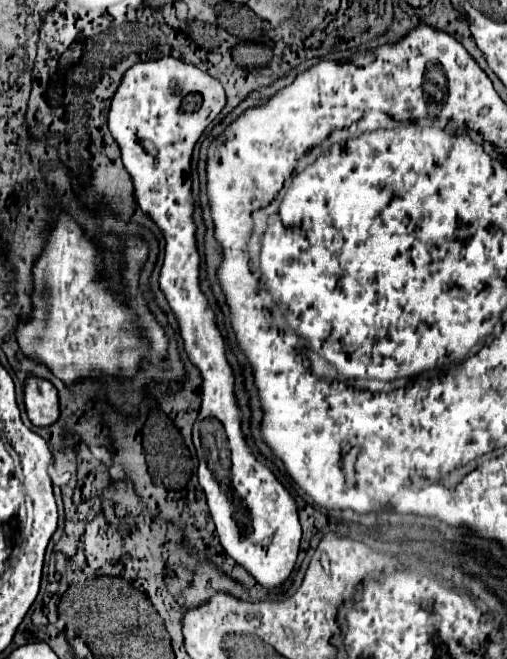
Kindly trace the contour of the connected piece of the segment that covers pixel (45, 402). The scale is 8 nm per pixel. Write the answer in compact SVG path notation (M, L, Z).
M29 378L25 384L25 408L33 426L51 426L59 418L57 390L51 382Z

